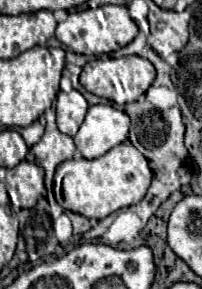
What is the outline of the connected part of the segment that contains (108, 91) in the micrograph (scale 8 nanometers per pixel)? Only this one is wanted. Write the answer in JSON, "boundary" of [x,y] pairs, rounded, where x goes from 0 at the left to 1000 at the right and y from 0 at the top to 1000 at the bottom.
{"boundary":[[[634,190],[634,197],[515,197],[515,204],[465,204],[406,232],[396,253],[396,287],[416,294],[426,315],[545,343],[584,363],[653,356],[693,329],[723,322],[723,308],[752,294],[772,273],[772,239],[733,204],[703,204],[683,190]]]}

